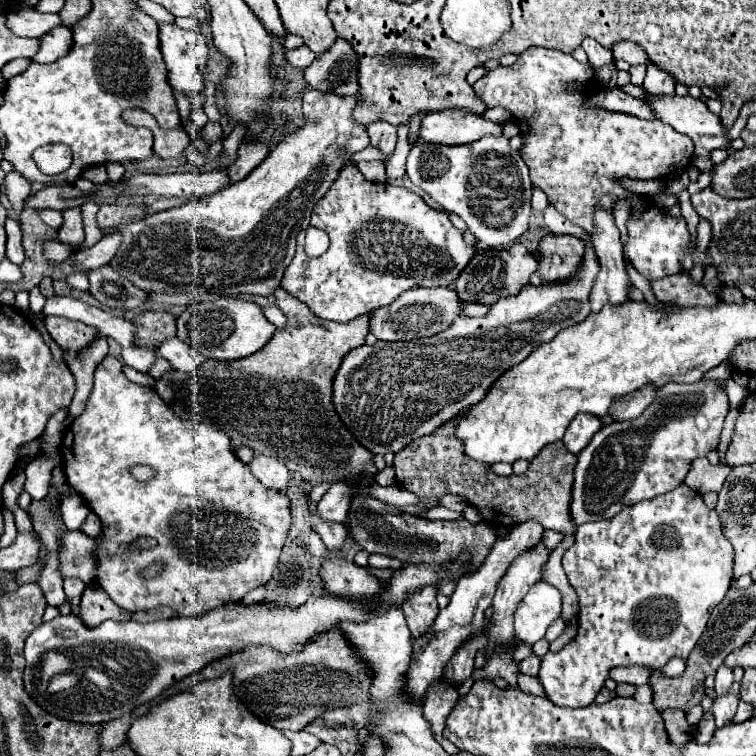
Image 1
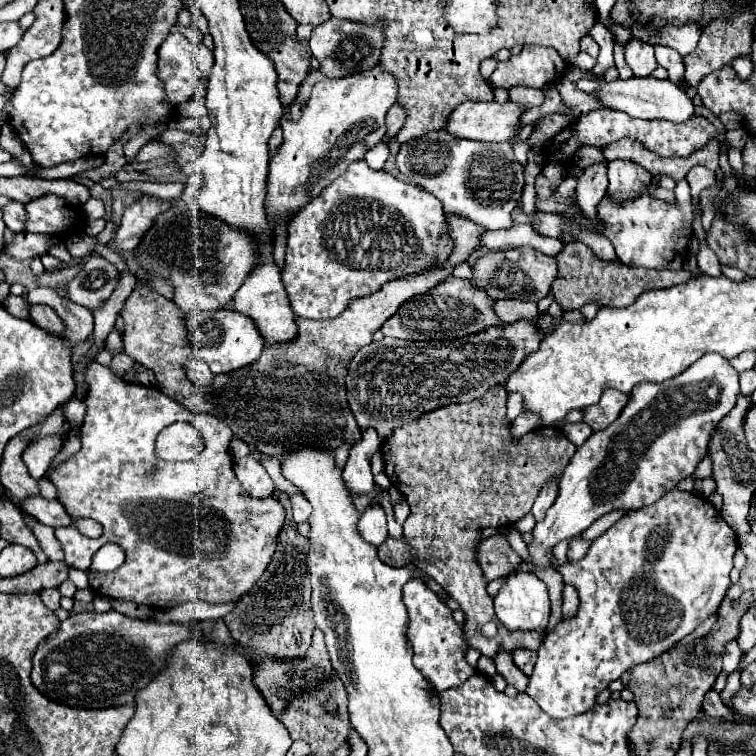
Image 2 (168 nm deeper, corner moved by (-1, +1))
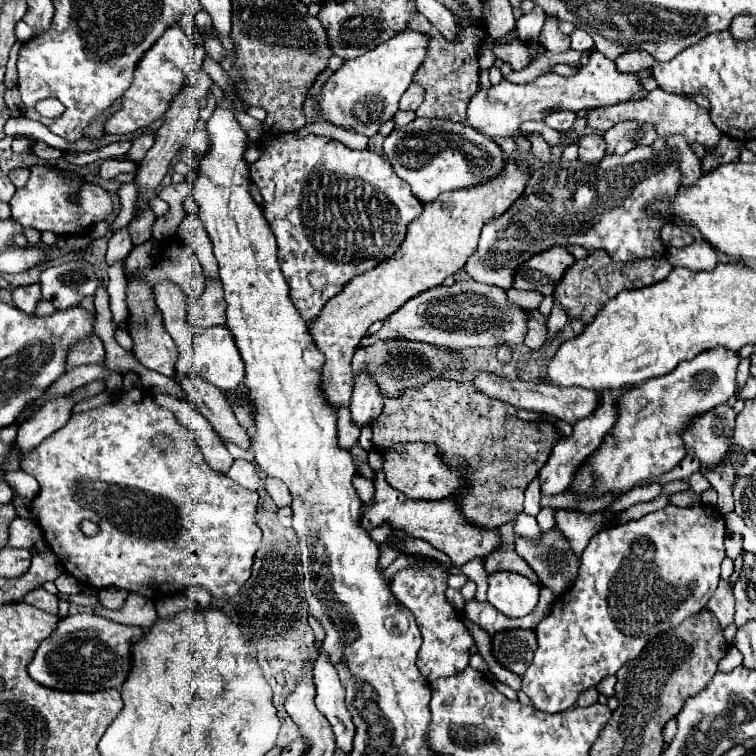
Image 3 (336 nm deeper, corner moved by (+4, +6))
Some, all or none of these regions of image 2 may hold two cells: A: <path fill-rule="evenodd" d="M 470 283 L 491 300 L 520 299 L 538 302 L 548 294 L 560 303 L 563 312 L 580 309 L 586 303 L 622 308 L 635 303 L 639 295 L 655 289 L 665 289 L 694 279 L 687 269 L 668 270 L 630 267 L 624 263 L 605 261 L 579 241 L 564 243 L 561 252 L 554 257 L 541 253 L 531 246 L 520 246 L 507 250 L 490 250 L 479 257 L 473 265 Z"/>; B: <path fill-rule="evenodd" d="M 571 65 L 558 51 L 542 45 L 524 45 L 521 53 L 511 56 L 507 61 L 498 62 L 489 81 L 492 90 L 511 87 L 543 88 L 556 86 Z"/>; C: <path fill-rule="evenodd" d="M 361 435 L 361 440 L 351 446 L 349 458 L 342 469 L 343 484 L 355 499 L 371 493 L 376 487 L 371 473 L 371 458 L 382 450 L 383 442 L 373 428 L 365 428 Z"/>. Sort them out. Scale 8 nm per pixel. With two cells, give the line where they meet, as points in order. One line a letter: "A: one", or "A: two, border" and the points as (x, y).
A: two, border (554, 257), (556, 274), (550, 284), (550, 293)
B: one
C: one

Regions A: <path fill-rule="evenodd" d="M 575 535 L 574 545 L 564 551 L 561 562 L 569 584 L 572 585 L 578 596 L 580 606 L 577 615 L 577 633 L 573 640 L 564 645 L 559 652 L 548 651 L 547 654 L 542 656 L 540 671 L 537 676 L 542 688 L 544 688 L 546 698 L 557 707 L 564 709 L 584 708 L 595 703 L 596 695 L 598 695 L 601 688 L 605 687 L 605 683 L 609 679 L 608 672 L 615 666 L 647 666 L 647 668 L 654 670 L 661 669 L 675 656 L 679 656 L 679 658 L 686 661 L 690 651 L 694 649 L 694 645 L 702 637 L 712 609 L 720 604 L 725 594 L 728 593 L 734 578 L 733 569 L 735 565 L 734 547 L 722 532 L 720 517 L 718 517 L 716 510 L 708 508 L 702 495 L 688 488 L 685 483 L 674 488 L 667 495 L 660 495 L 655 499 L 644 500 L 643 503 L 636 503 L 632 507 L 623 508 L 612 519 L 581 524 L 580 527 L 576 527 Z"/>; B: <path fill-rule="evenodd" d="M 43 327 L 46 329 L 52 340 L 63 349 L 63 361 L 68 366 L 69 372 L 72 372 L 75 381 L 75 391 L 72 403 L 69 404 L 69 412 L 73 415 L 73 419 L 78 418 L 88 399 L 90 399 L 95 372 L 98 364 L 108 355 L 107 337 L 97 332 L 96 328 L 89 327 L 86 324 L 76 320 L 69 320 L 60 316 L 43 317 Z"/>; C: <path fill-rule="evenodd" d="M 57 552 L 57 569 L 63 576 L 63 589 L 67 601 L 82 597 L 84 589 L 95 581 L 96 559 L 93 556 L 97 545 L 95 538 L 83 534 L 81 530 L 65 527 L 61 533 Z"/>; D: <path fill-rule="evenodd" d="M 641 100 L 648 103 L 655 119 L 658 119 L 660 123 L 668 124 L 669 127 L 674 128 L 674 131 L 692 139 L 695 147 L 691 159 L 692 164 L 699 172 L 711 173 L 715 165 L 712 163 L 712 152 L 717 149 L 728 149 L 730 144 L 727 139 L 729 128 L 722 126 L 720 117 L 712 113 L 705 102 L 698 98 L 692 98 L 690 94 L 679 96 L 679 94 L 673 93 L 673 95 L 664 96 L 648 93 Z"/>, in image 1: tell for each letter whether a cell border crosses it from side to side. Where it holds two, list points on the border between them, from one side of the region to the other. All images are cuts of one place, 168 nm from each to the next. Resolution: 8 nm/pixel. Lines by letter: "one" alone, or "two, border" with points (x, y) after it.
A: one
B: two, border (98, 332), (89, 343), (77, 351), (63, 350)
C: two, border (63, 578), (67, 576), (78, 577), (86, 585)
D: one

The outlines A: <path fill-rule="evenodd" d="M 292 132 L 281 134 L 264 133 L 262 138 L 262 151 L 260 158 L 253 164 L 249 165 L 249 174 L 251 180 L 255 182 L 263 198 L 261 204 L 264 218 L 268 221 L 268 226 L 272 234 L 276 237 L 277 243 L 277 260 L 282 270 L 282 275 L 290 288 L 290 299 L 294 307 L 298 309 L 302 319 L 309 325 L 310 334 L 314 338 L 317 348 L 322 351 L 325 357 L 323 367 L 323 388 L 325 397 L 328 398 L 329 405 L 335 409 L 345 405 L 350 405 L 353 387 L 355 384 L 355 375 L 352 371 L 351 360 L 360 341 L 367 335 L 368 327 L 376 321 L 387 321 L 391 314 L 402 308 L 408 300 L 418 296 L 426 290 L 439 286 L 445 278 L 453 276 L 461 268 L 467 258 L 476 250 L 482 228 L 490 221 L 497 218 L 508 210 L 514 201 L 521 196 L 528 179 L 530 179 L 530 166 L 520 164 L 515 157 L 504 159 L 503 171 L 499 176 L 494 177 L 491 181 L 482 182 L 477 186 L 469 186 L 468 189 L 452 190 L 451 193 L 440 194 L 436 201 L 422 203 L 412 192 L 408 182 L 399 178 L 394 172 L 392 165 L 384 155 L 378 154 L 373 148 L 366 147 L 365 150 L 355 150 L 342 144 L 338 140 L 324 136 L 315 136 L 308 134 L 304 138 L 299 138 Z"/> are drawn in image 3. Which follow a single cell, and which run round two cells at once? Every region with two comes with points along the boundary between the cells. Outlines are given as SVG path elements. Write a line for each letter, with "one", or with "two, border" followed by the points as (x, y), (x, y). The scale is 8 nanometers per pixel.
A: two, border (423, 203), (419, 216), (407, 225), (395, 252), (356, 275), (308, 324)

